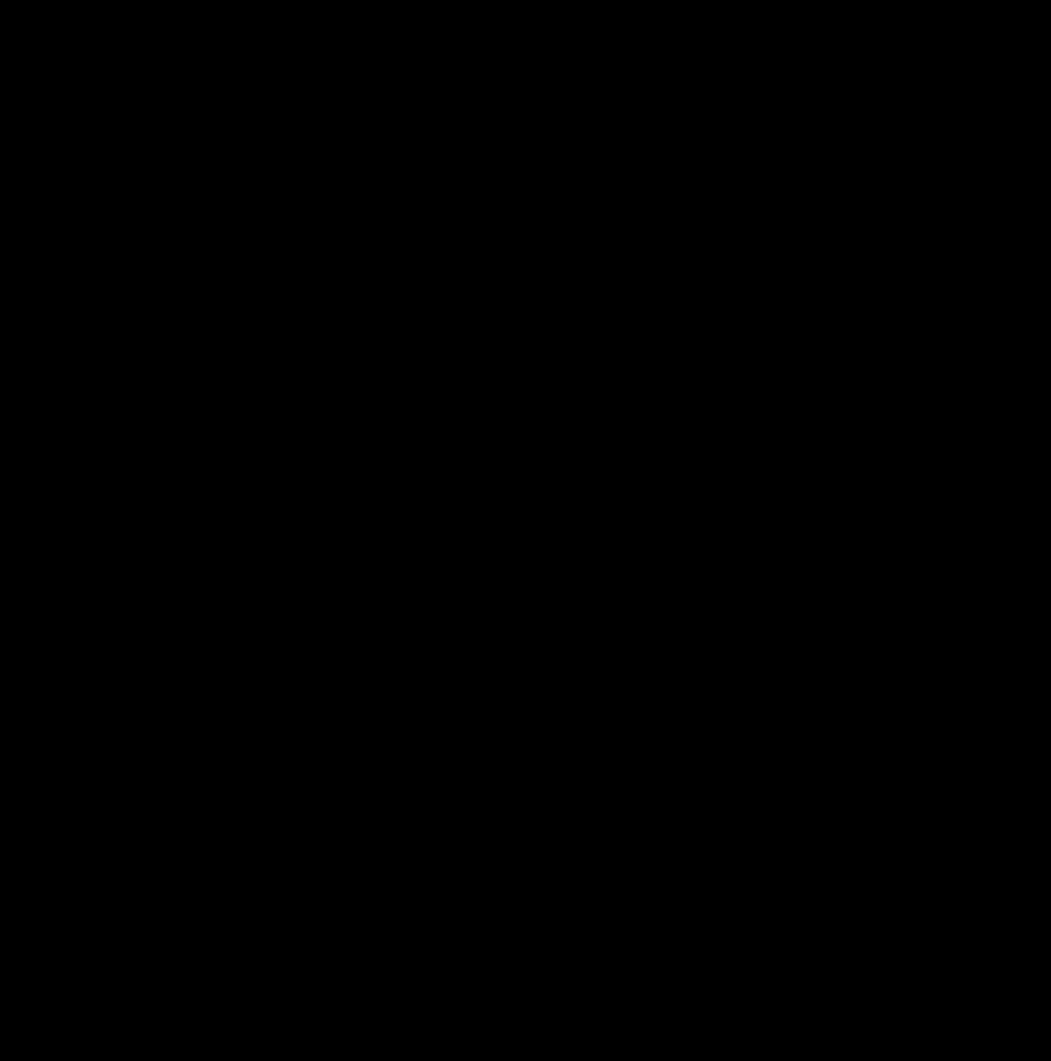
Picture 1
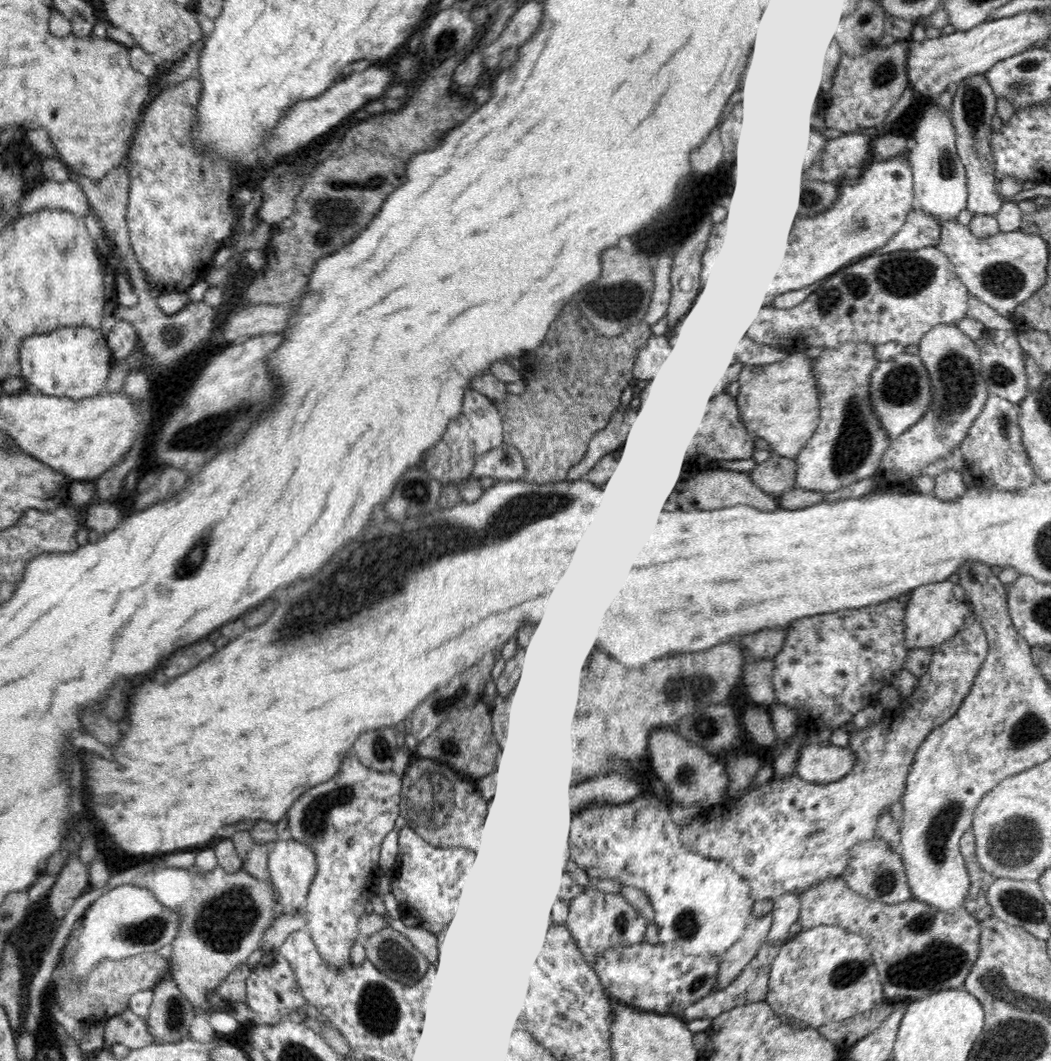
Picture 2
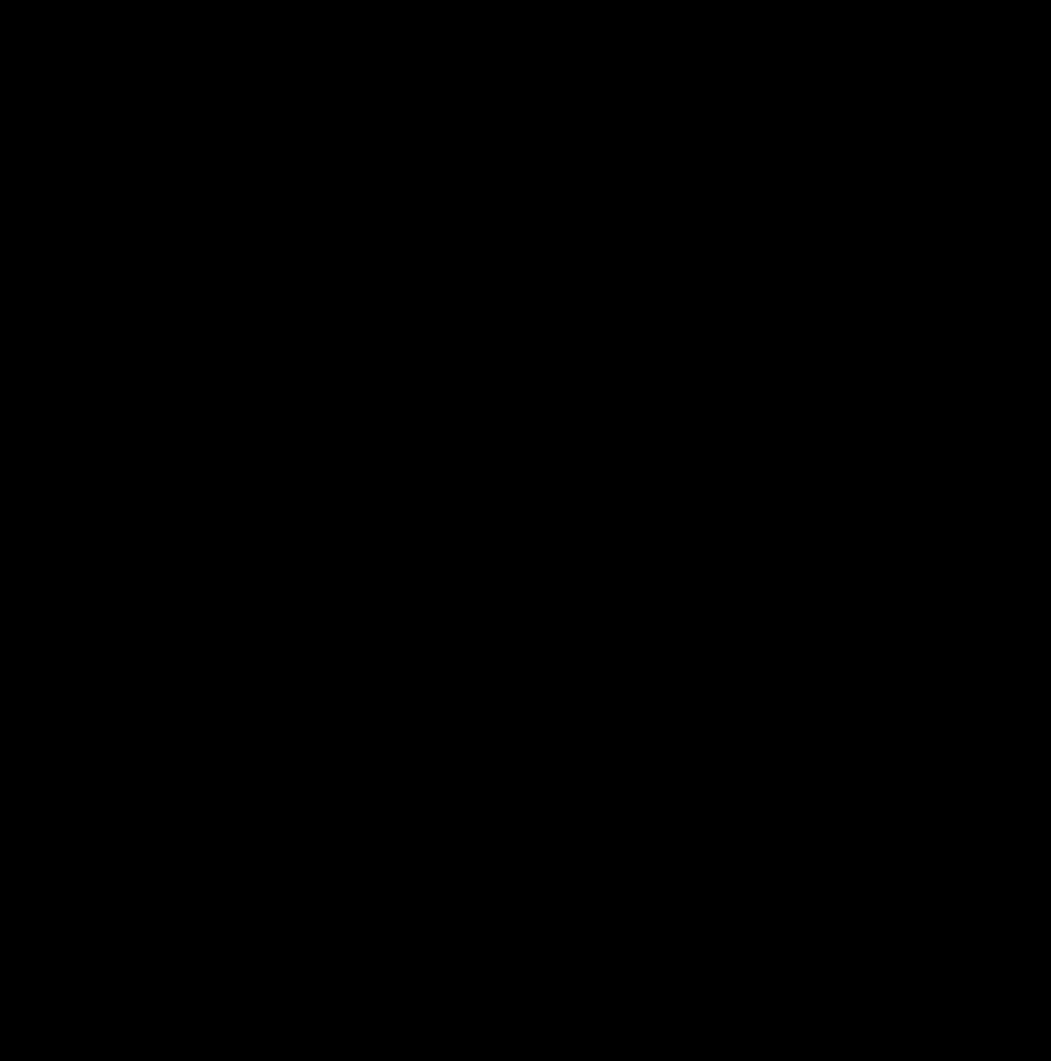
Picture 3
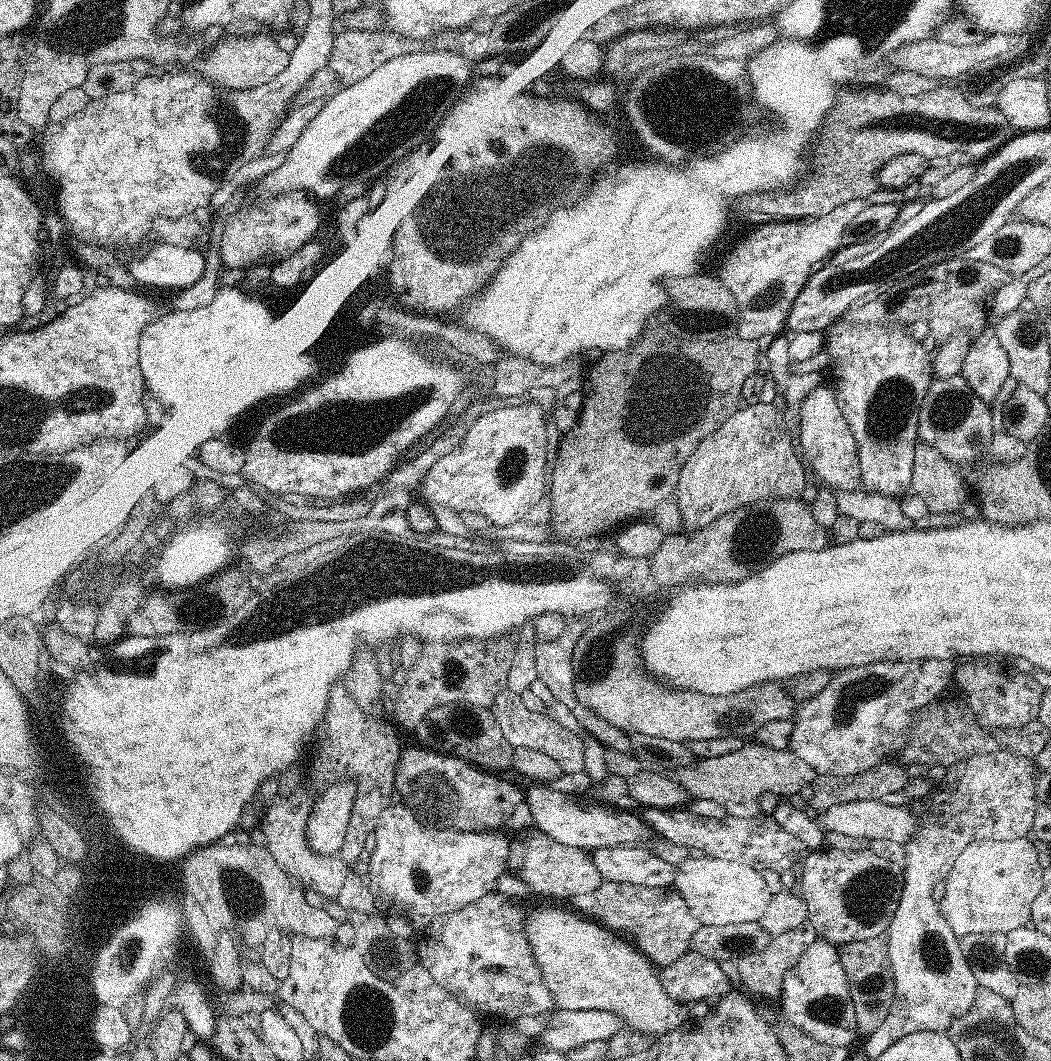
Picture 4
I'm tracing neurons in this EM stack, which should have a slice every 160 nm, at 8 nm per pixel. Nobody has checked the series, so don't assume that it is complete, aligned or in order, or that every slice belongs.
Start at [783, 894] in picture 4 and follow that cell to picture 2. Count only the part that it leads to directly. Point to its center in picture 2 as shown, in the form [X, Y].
[735, 960]

